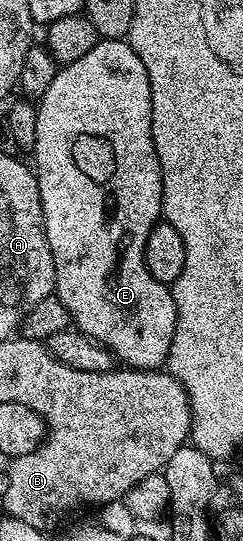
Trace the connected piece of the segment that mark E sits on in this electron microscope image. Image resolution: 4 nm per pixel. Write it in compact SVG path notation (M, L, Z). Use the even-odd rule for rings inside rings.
M97 39L94 50L82 54L78 62L63 65L57 71L54 82L50 82L50 90L39 97L38 107L38 138L34 155L36 164L34 171L38 182L38 194L44 211L44 233L46 242L50 246L50 254L54 258L54 278L56 287L54 295L66 306L68 319L79 331L99 344L105 344L121 365L137 370L160 370L168 363L170 346L176 329L176 303L172 297L172 289L167 284L158 282L146 270L146 238L150 238L150 230L158 223L162 216L164 203L162 202L162 170L156 157L156 147L152 137L152 95L150 94L150 78L146 74L146 66L142 66L142 58L134 54L127 39L106 40Z

